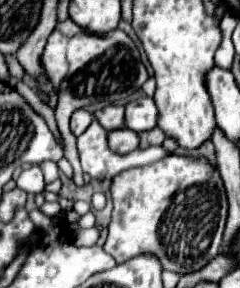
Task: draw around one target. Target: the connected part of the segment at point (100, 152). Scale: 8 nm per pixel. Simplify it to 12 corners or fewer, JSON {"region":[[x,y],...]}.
{"region":[[96,118],[77,138],[83,172],[110,180],[170,154],[162,144],[124,156]]}

